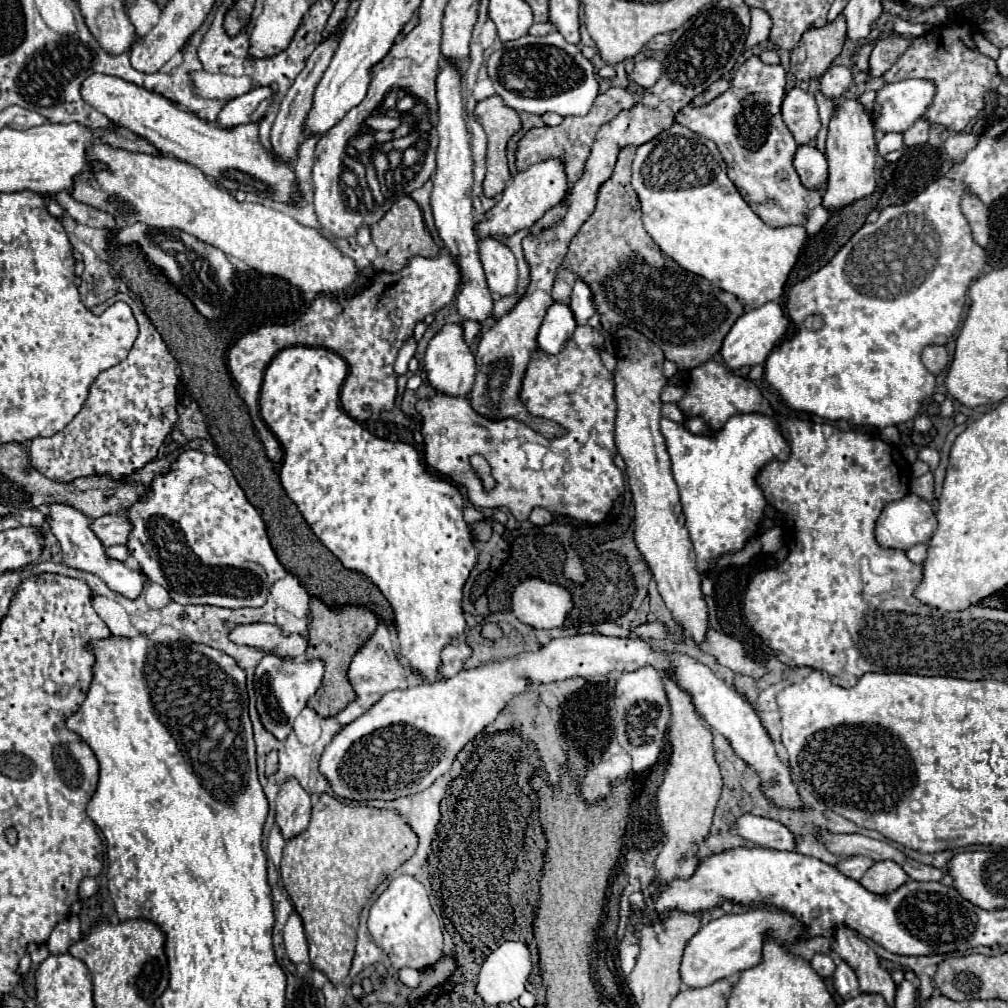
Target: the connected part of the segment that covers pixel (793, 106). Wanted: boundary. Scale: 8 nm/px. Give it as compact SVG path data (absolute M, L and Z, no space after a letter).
M793 87L791 91L785 93L783 105L781 105L781 117L787 129L793 133L797 145L805 145L811 139L815 139L817 131L821 129L813 93L803 91L799 87Z

